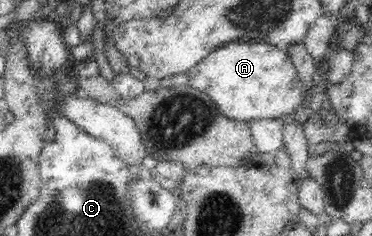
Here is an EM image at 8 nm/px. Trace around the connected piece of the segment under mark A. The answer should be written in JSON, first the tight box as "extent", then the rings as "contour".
{"extent":[188,41,302,123],"contour":[[[231,41],[212,51],[202,59],[188,74],[188,84],[201,91],[216,103],[219,111],[229,119],[252,123],[258,119],[279,119],[287,113],[292,114],[302,103],[301,80],[295,64],[287,50],[279,49],[270,43]]]}

